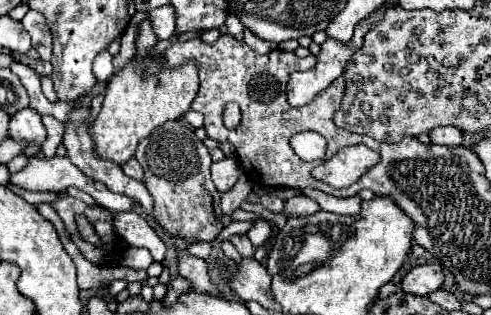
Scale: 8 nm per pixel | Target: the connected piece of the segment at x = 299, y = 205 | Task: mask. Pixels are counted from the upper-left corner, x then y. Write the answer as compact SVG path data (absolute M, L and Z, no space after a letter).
M294 196L290 200L284 202L284 210L282 214L288 218L288 216L310 216L310 214L316 214L320 210L320 206L306 198L306 196Z

